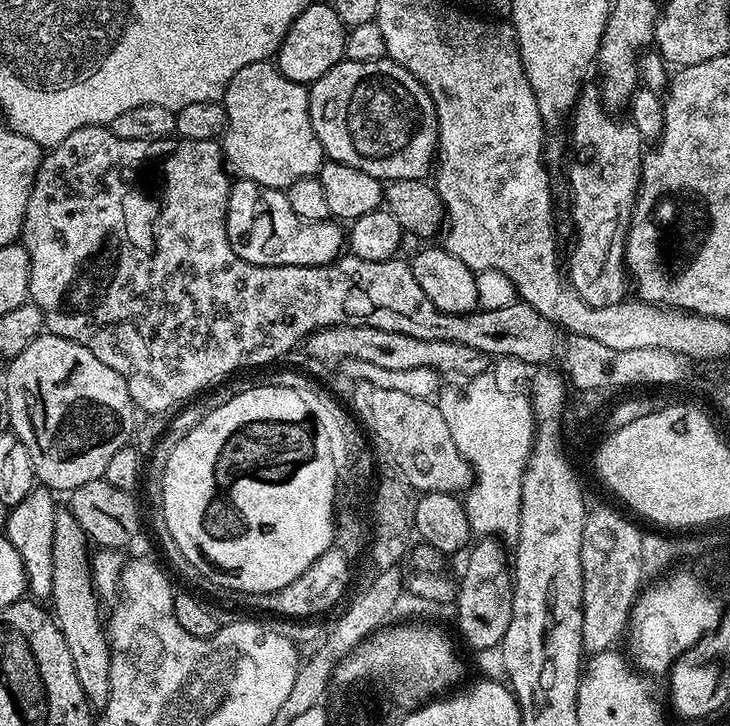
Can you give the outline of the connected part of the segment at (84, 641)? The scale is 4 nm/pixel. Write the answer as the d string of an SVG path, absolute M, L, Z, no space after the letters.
M70 510L57 511L54 522L54 590L50 606L56 625L66 638L66 646L70 646L74 674L78 674L78 682L82 682L88 703L93 709L103 709L110 698L112 648L108 645L105 617L100 617L102 601L92 581L90 541Z

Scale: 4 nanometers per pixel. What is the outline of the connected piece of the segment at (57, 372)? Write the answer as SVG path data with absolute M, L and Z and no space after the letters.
M51 334L36 336L6 365L8 373L2 384L8 403L6 424L29 451L35 479L56 494L70 494L78 486L86 486L86 482L101 479L110 458L114 458L118 450L129 447L134 436L134 405L122 374L110 370L106 362L98 362L86 346Z

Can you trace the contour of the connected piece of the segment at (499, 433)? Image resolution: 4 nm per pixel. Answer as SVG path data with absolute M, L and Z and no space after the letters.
M490 375L470 376L456 382L460 384L445 383L438 393L438 403L442 410L442 418L446 418L446 426L450 426L454 446L458 446L458 450L468 459L468 465L472 467L474 479L471 488L467 489L463 497L463 502L473 533L484 538L503 538L512 542L520 533L522 480L528 465L528 456L532 453L534 435L532 401L527 395L519 396L516 392L507 392Z

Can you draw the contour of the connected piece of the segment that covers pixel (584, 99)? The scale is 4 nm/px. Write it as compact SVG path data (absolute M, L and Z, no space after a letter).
M596 86L581 88L580 99L570 113L572 157L568 160L568 200L572 203L572 220L576 223L576 245L572 248L572 257L566 260L566 276L571 288L595 308L620 303L625 299L624 291L630 288L624 267L624 243L636 205L636 191L640 189L640 165L646 151L646 141L631 119L615 120L611 115L615 116L600 99L600 89Z

